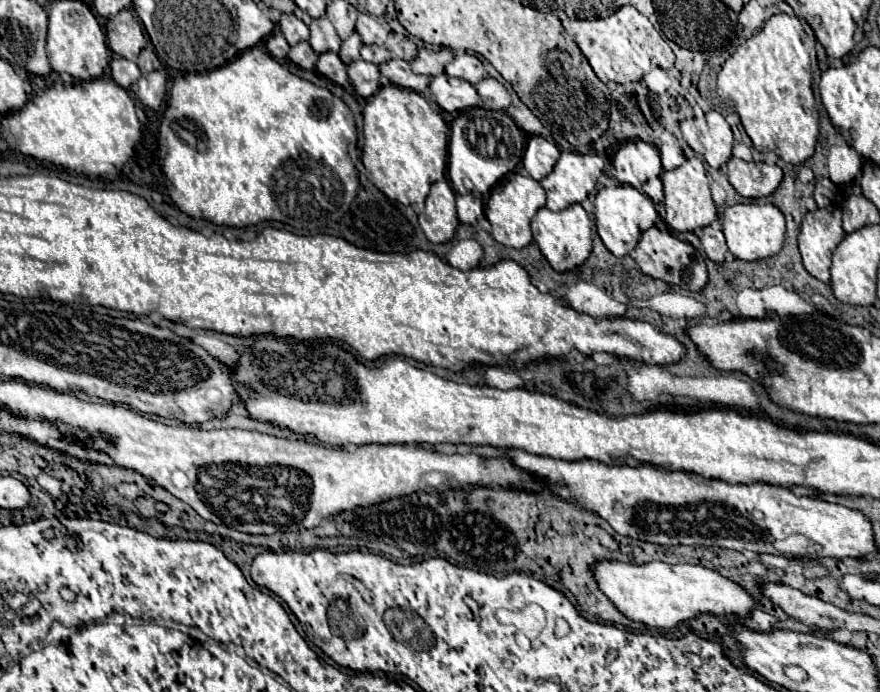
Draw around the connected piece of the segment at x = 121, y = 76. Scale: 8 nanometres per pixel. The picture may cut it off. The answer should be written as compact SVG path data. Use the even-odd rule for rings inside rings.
M116 57L110 61L110 69L112 69L112 77L118 85L122 85L124 89L128 89L134 81L138 81L138 77L142 75L138 65L134 61L128 61L124 57Z

